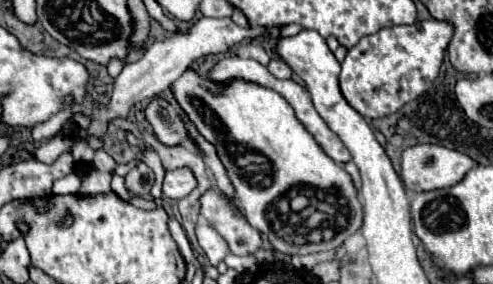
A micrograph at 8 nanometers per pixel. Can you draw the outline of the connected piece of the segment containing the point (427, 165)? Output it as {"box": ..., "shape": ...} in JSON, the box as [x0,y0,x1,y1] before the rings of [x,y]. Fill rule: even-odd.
{"box":[401,145,473,193],"shape":[[[413,145],[407,147],[401,155],[401,179],[405,189],[421,193],[421,191],[433,191],[433,189],[443,189],[459,183],[465,173],[473,167],[473,161],[465,157],[463,153],[457,153],[455,149],[447,149],[443,145]]]}

